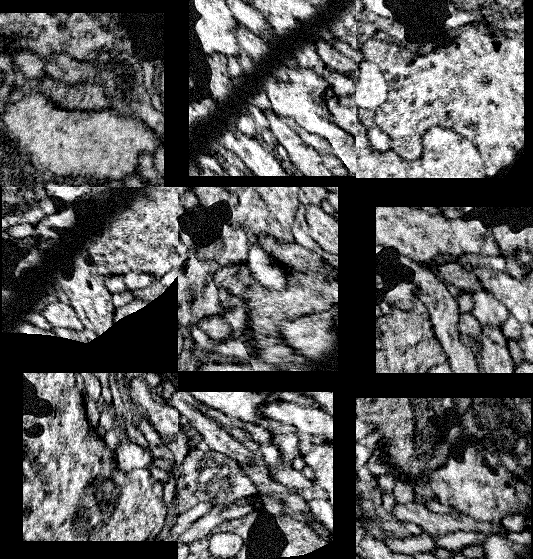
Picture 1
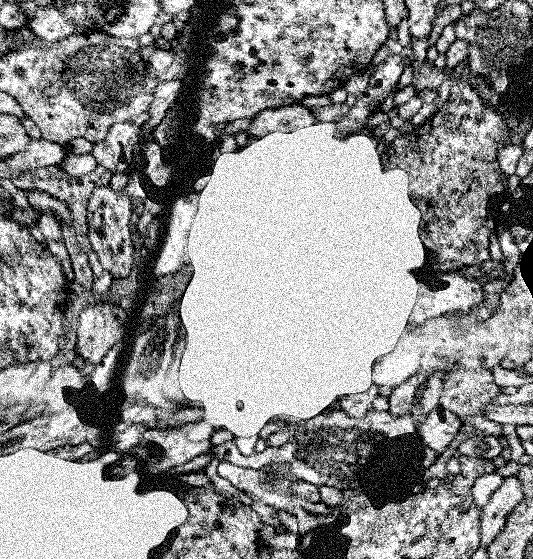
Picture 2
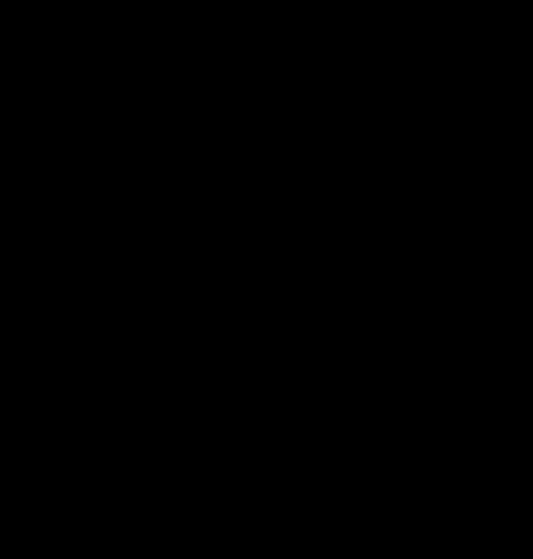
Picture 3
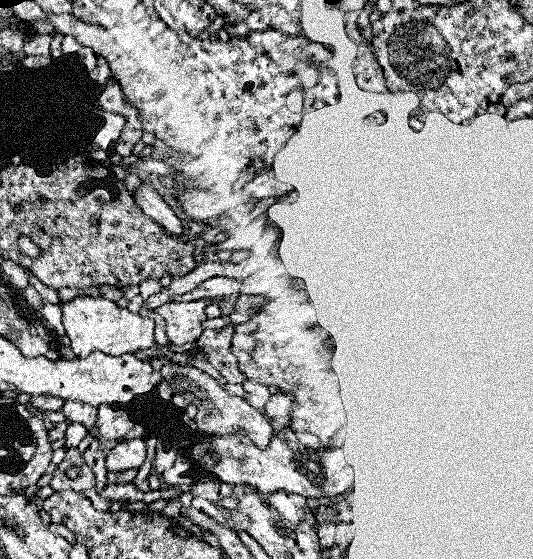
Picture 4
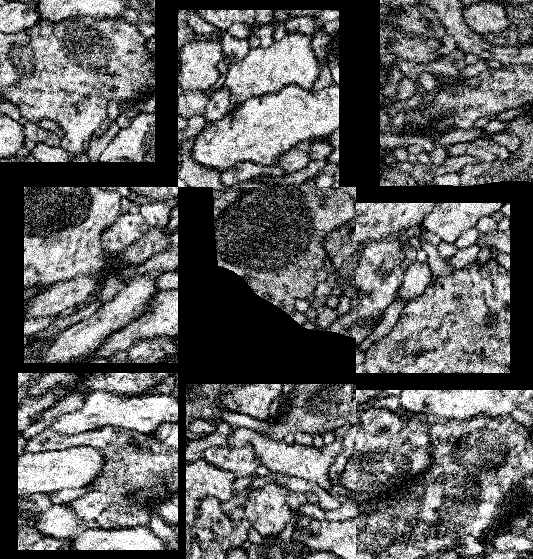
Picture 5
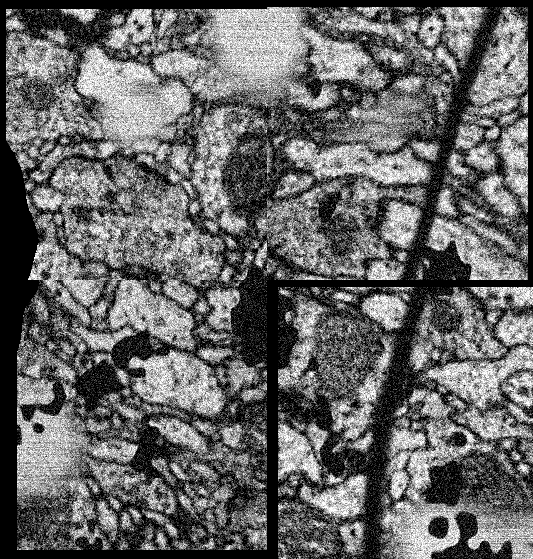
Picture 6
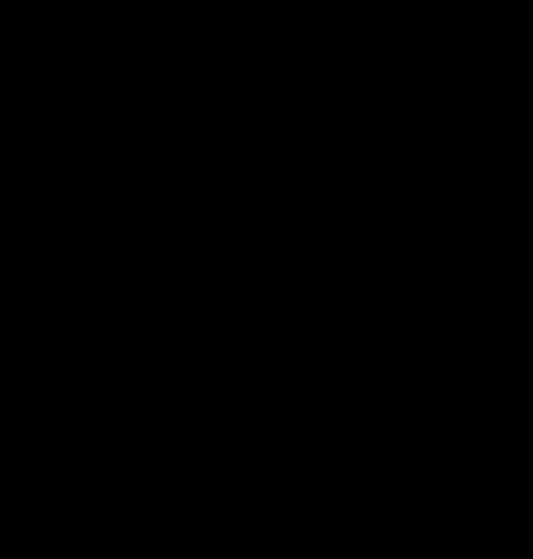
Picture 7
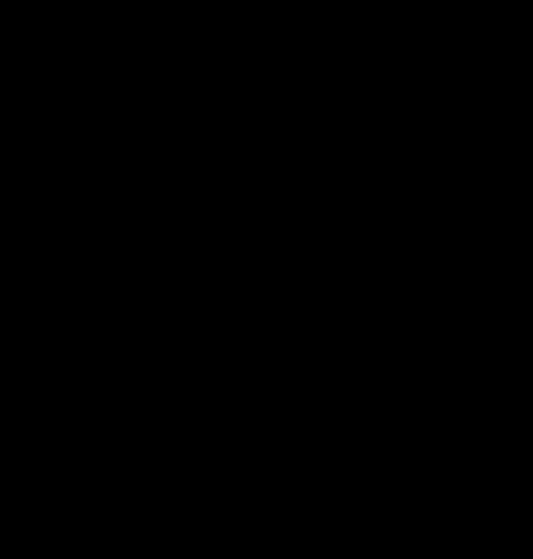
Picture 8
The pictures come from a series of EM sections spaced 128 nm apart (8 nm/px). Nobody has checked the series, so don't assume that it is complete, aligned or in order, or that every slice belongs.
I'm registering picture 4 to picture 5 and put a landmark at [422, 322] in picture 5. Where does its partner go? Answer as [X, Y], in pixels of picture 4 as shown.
[135, 230]

